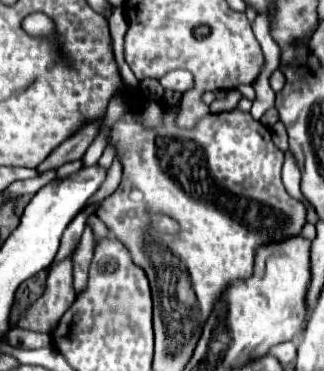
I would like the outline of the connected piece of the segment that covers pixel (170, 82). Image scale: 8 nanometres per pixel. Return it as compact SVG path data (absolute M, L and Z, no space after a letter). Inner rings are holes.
M176 68L176 70L168 72L168 74L164 74L160 78L160 82L162 82L164 88L178 90L178 92L186 92L186 90L194 88L194 76L184 68Z

